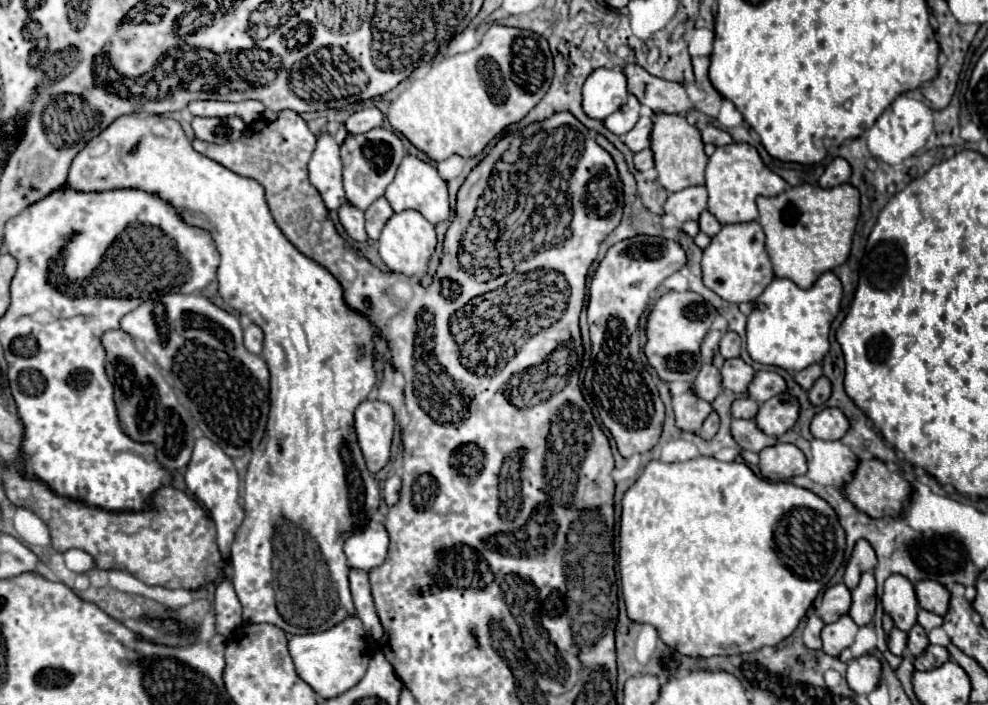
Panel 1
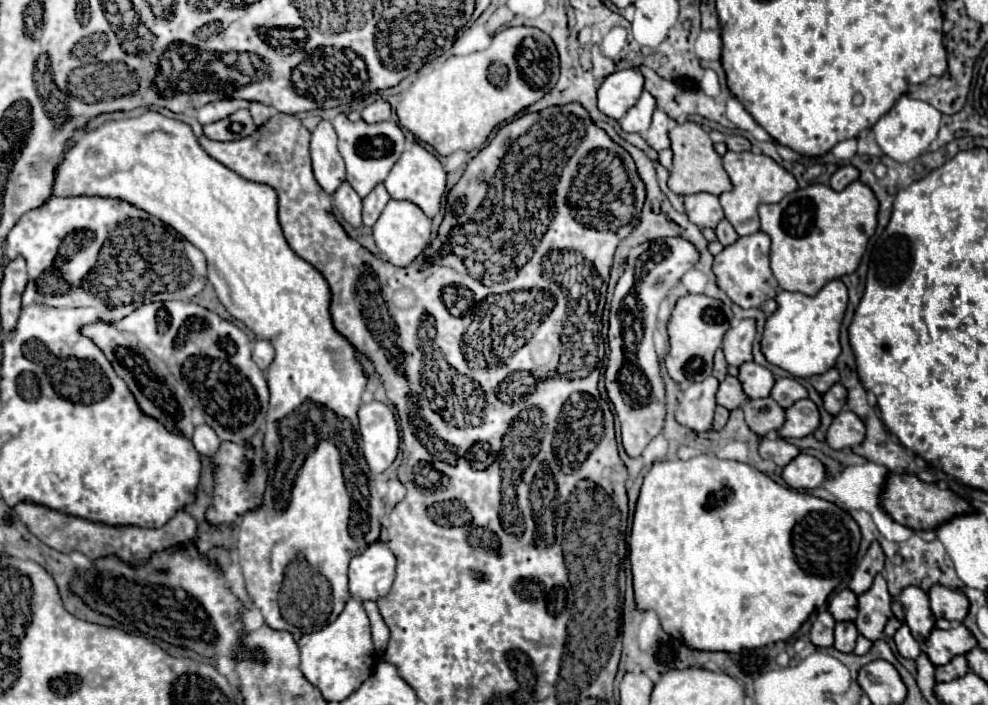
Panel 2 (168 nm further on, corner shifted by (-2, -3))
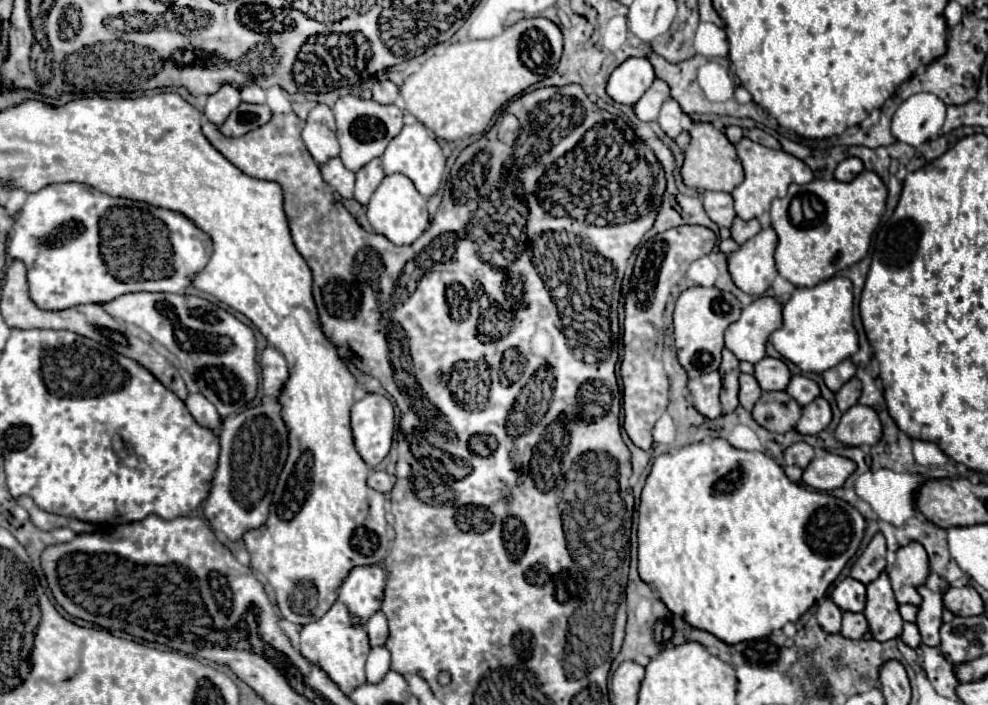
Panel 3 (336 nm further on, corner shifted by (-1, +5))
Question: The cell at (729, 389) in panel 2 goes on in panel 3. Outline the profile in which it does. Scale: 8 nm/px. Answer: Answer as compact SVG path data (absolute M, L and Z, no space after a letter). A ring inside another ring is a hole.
M741 374L739 378L739 404L745 408L745 410L751 410L755 400L761 396L761 388L757 386L755 378L751 374Z

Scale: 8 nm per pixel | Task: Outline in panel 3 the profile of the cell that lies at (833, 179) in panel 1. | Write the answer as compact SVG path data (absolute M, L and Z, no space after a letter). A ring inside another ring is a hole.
M845 158L835 168L835 180L839 180L839 182L851 182L859 172L863 172L863 162L859 158Z

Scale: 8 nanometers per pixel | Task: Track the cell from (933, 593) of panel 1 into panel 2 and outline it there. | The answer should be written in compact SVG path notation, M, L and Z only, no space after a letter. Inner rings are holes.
M934 586L934 590L928 592L930 596L930 608L936 618L946 618L950 622L962 622L968 616L970 602L964 596L964 592L946 590L946 586Z

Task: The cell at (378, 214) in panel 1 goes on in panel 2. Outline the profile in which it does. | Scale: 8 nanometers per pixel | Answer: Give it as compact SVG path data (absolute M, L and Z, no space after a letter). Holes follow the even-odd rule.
M378 184L364 200L362 200L362 222L364 226L372 228L378 220L378 214L384 210L386 202L390 200L390 194L386 192L384 184Z

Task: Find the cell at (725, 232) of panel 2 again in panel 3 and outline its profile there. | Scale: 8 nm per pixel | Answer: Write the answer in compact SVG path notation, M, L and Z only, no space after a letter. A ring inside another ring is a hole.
M735 218L735 220L733 220L733 226L731 226L731 238L733 238L737 244L743 244L745 240L753 238L759 230L761 230L761 226L759 226L759 222L757 222L755 218L749 220L749 222L745 222L745 220L741 220L741 218Z

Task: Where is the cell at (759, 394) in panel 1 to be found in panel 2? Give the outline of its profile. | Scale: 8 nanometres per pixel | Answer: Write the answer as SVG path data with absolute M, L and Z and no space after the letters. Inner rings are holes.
M778 378L770 396L782 408L790 408L794 402L798 402L802 398L808 398L808 390L802 384L798 384L794 378Z

